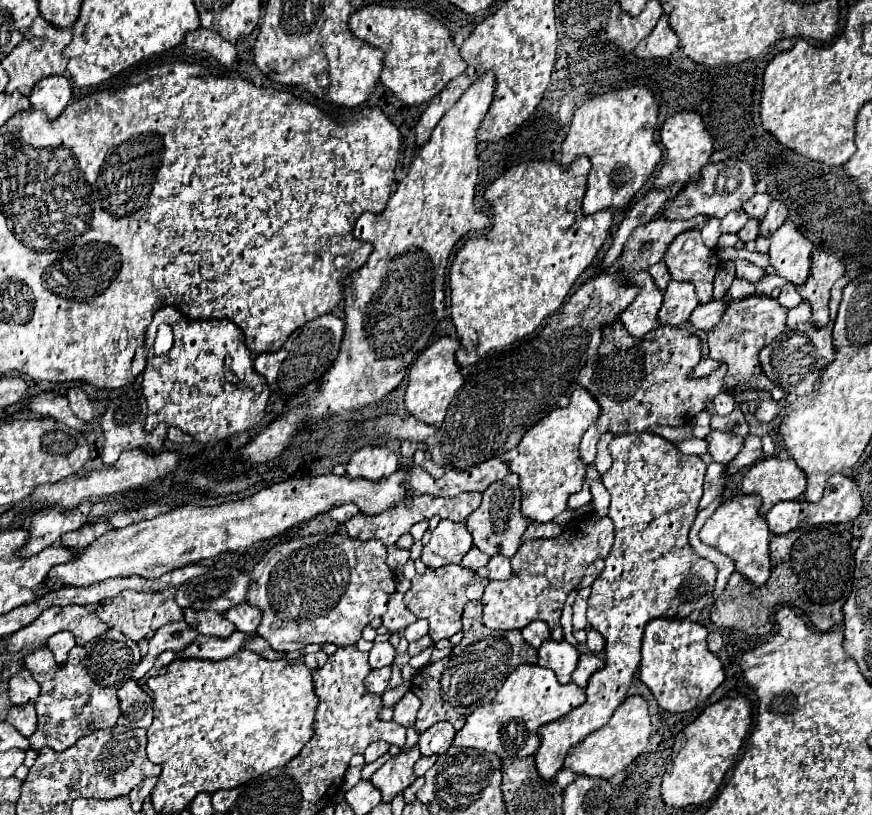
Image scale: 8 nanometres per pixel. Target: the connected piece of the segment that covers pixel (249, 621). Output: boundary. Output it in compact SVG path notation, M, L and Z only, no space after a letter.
M240 603L240 605L232 607L232 609L228 609L224 613L224 617L230 623L234 623L234 627L238 631L242 631L242 633L254 633L256 627L262 621L262 611L256 609L256 607L252 607L250 603Z

